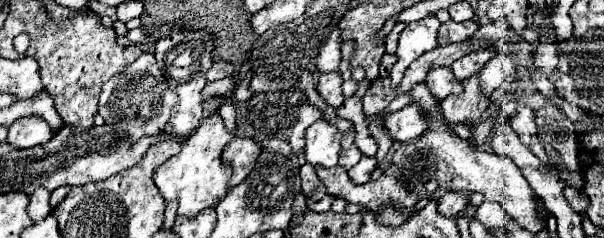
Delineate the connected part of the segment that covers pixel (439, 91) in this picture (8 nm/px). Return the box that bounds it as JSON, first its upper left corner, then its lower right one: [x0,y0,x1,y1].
[426,66,462,100]

